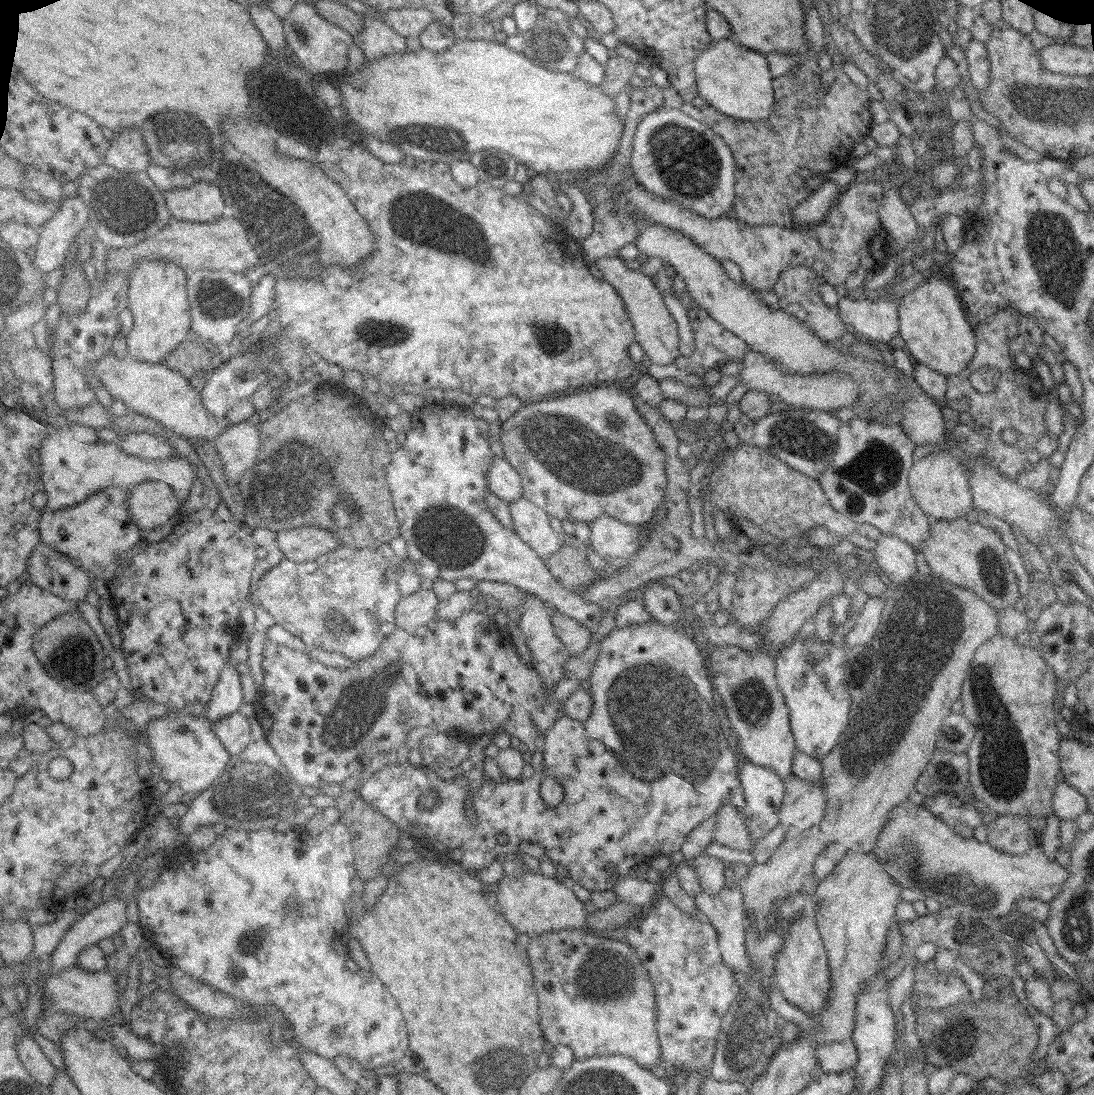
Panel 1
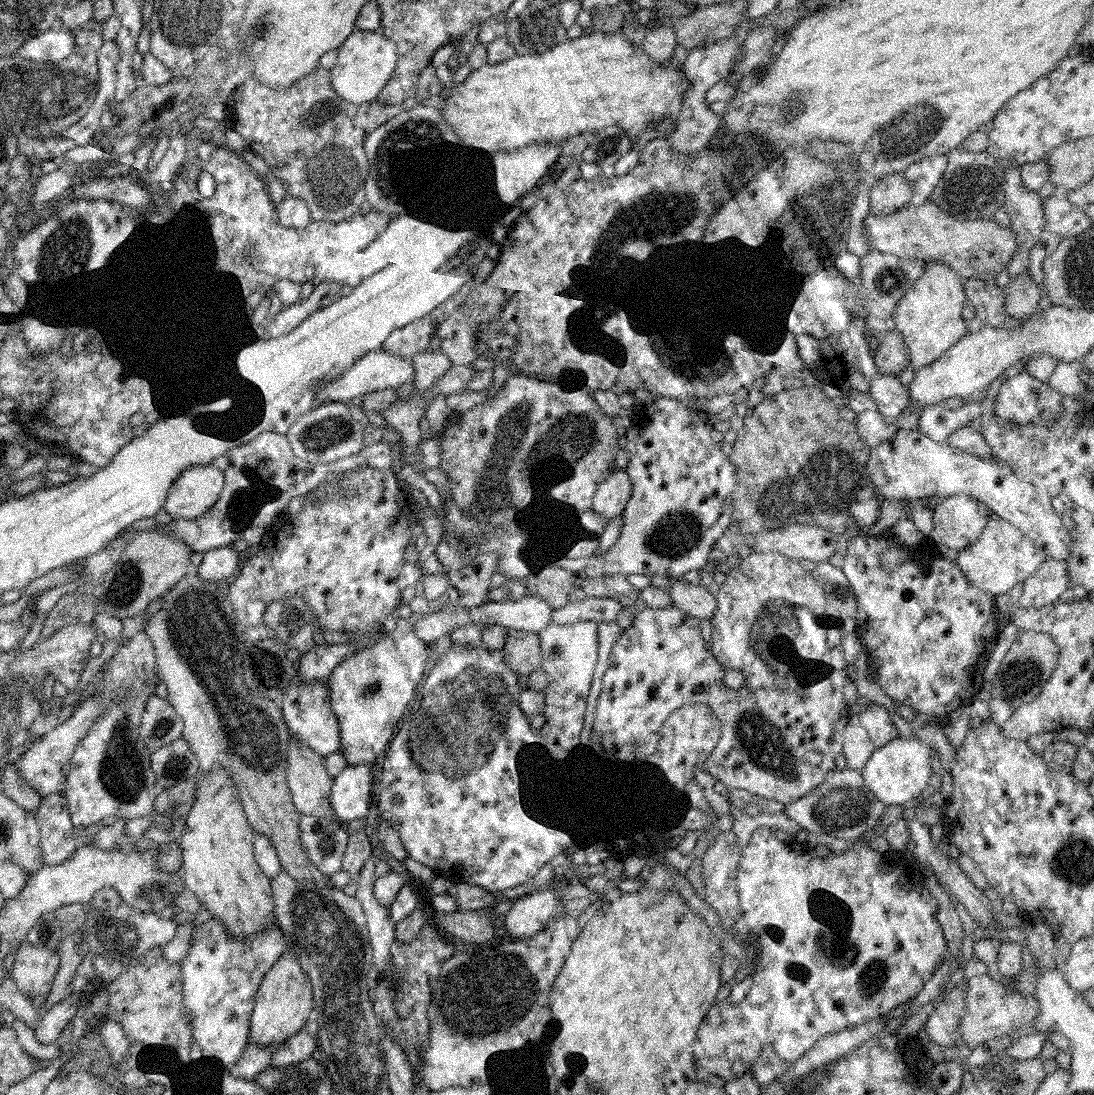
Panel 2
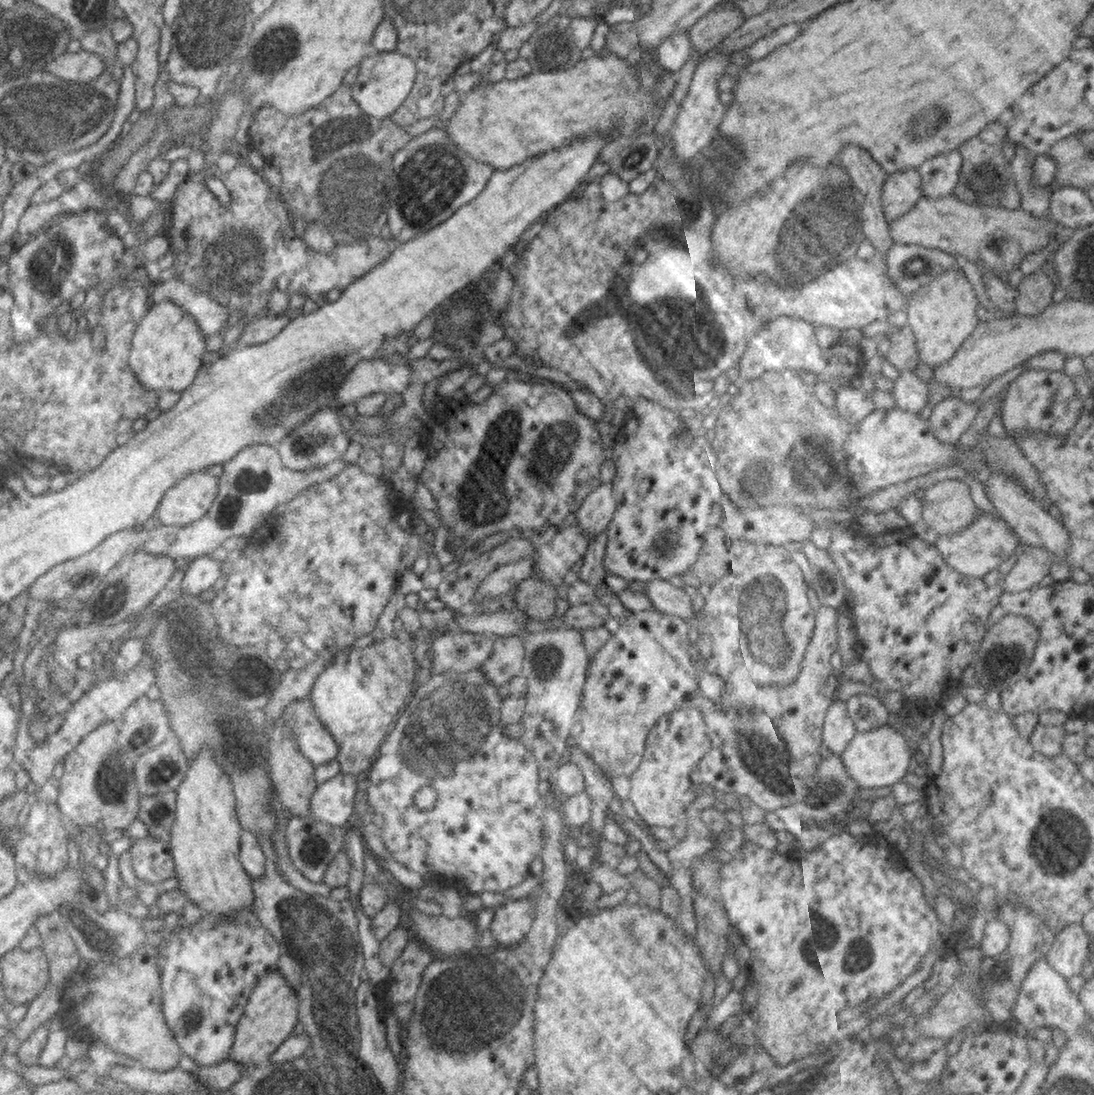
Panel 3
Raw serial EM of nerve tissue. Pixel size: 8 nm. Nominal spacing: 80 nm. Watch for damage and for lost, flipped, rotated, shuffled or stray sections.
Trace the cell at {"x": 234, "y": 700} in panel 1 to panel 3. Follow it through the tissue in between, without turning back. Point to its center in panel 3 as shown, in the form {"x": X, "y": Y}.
{"x": 866, "y": 712}

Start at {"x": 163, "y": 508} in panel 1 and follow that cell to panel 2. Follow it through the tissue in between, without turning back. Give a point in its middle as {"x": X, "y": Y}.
{"x": 959, "y": 520}

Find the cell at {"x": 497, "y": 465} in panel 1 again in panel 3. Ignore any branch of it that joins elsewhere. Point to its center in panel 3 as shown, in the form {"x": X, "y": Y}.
{"x": 598, "y": 509}

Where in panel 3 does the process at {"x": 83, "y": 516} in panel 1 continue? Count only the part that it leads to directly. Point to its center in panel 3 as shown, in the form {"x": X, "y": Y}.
{"x": 987, "y": 542}

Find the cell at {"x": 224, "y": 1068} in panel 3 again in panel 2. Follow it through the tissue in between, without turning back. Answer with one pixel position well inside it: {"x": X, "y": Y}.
{"x": 256, "y": 1059}

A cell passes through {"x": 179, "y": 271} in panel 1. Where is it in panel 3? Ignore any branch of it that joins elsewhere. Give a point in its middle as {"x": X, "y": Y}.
{"x": 943, "y": 313}

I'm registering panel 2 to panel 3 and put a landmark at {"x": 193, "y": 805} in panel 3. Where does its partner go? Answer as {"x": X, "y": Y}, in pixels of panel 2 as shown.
{"x": 206, "y": 797}

